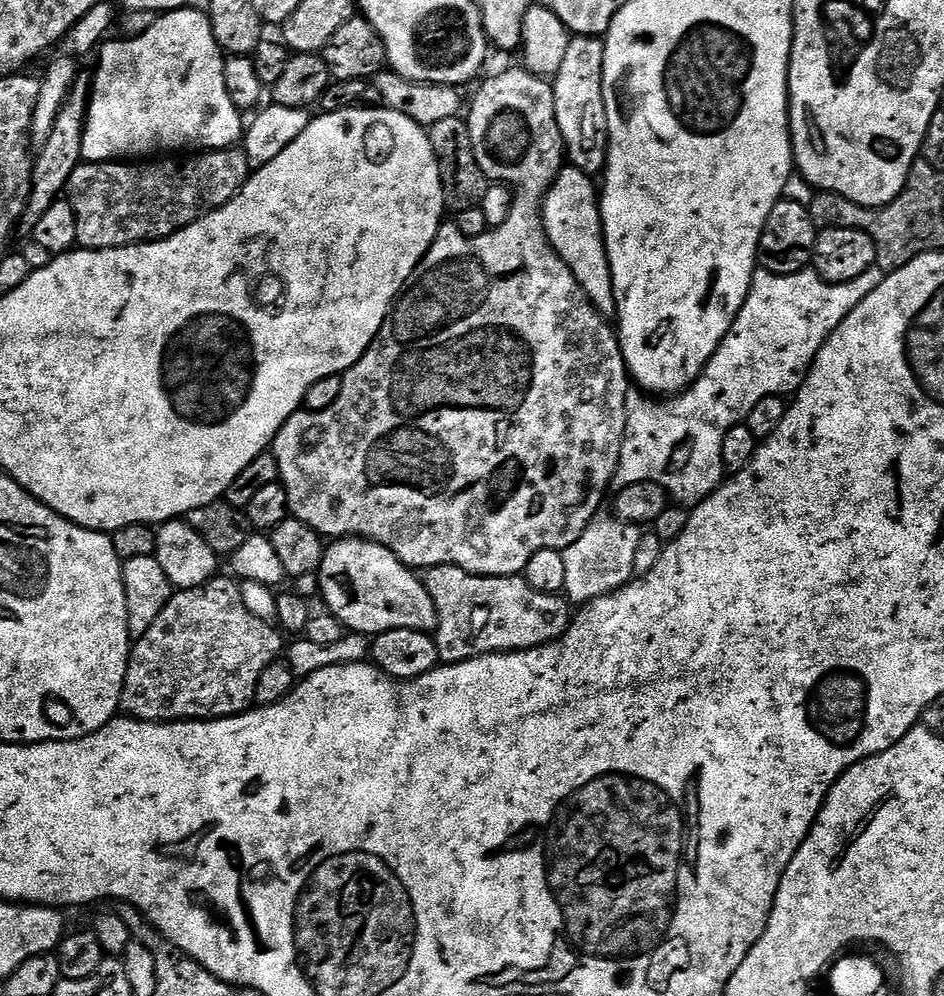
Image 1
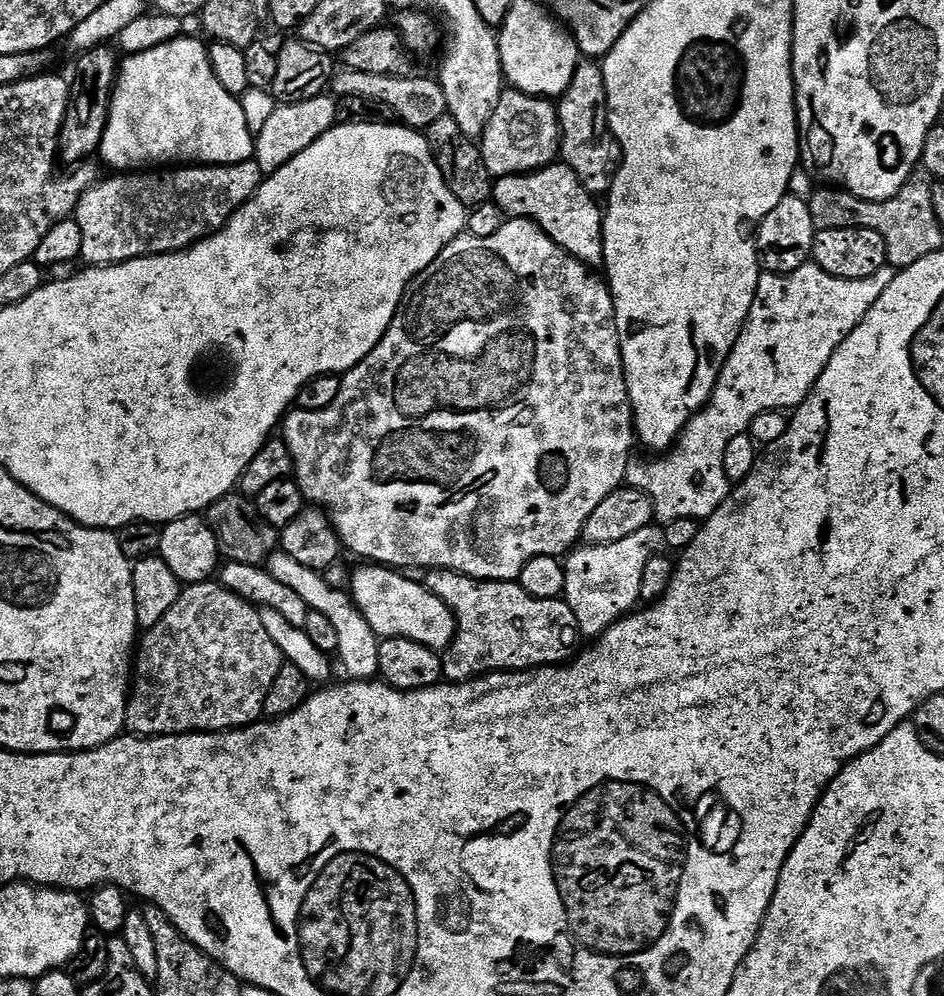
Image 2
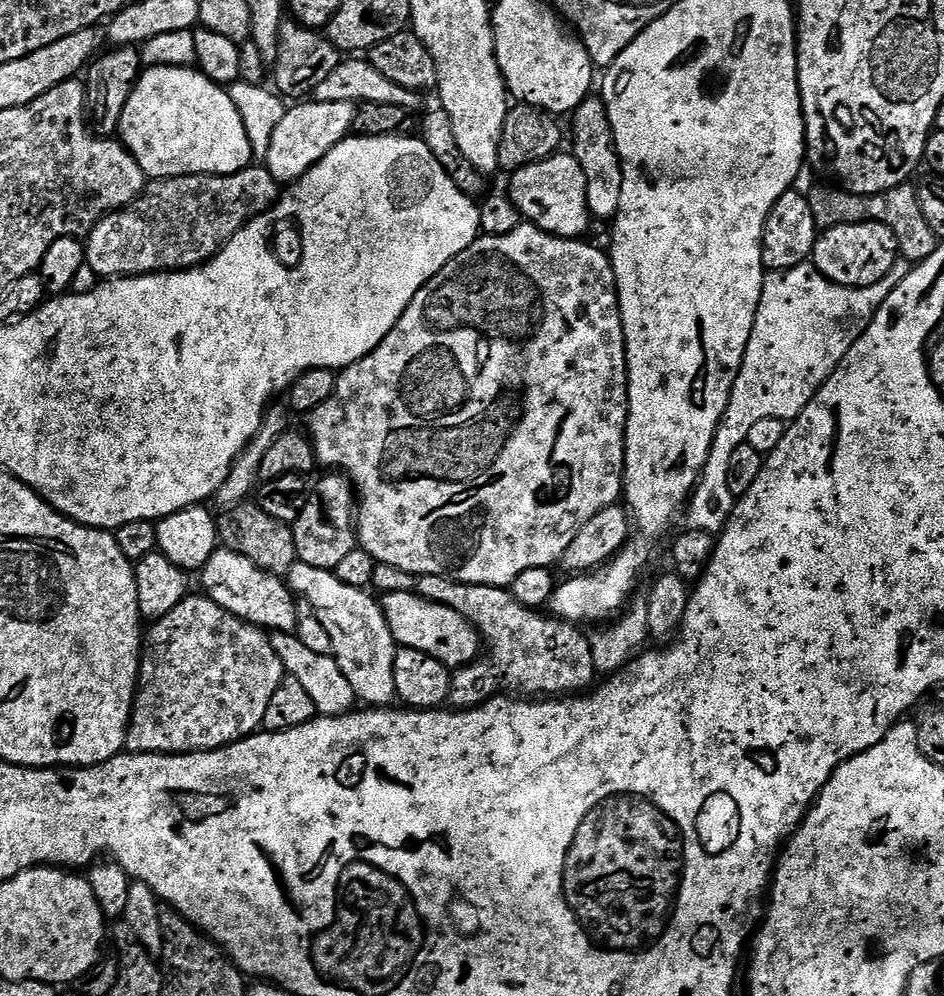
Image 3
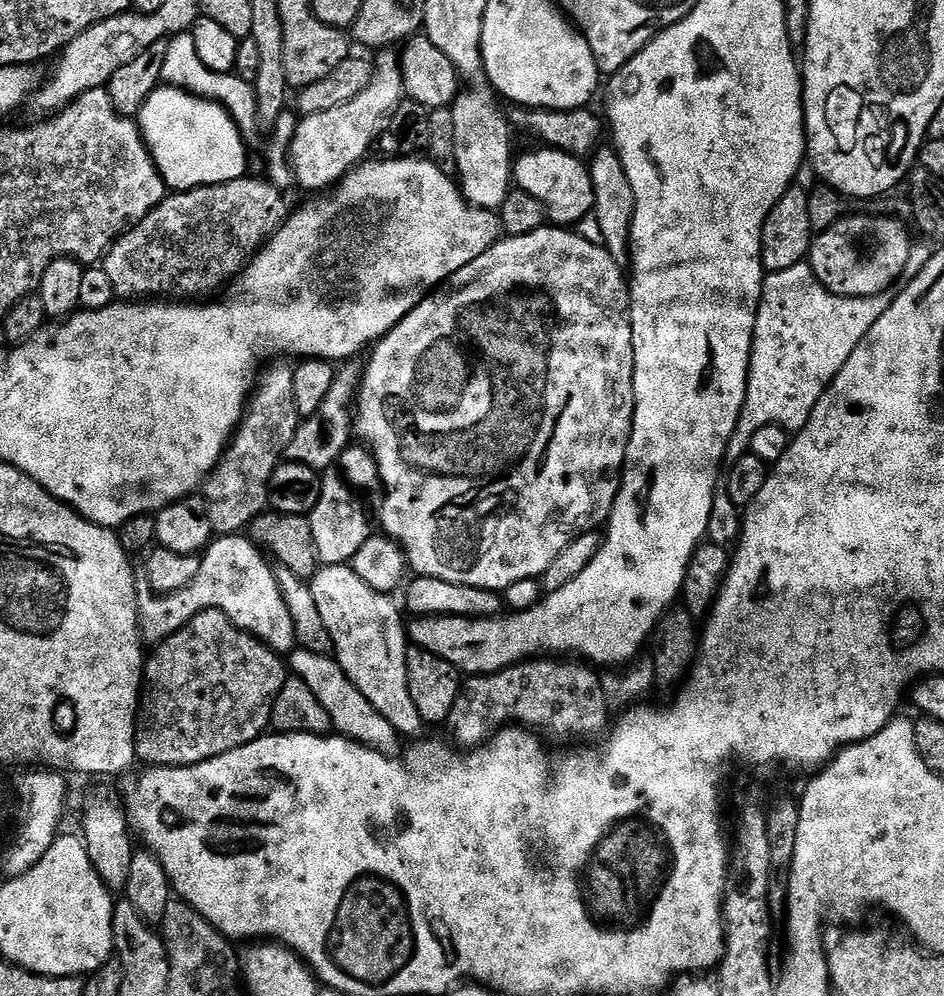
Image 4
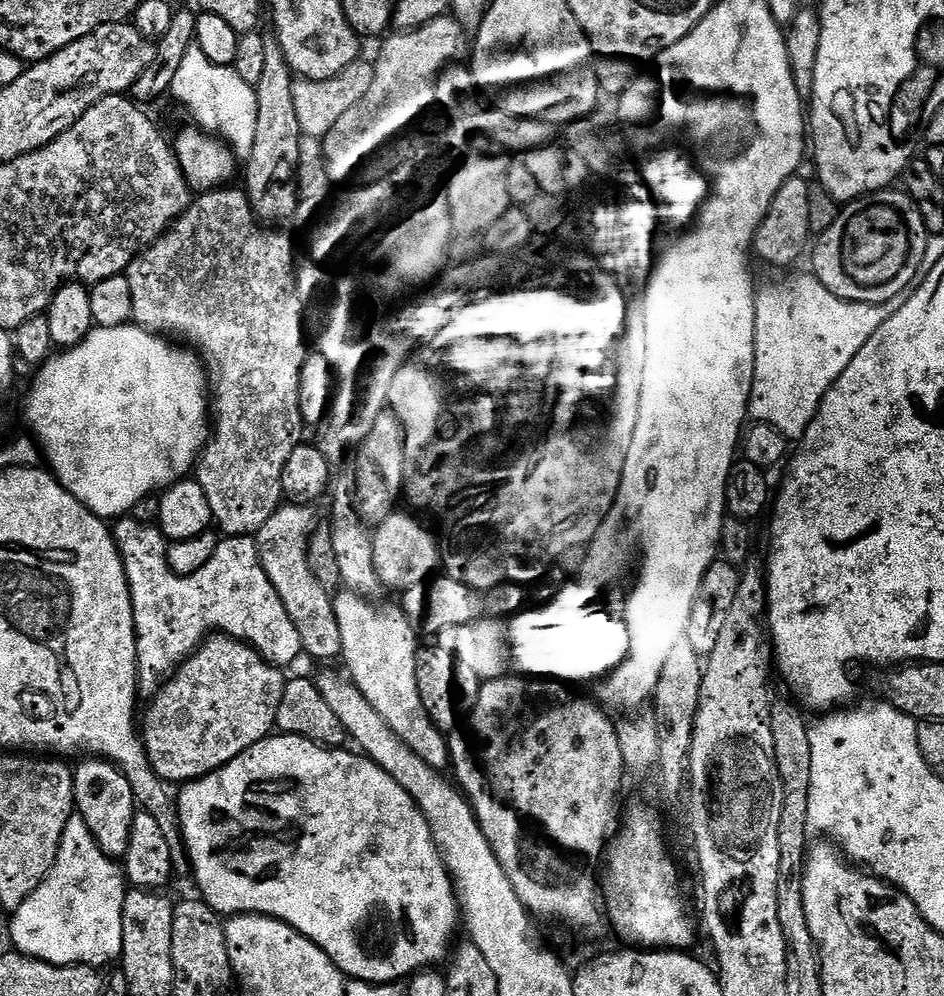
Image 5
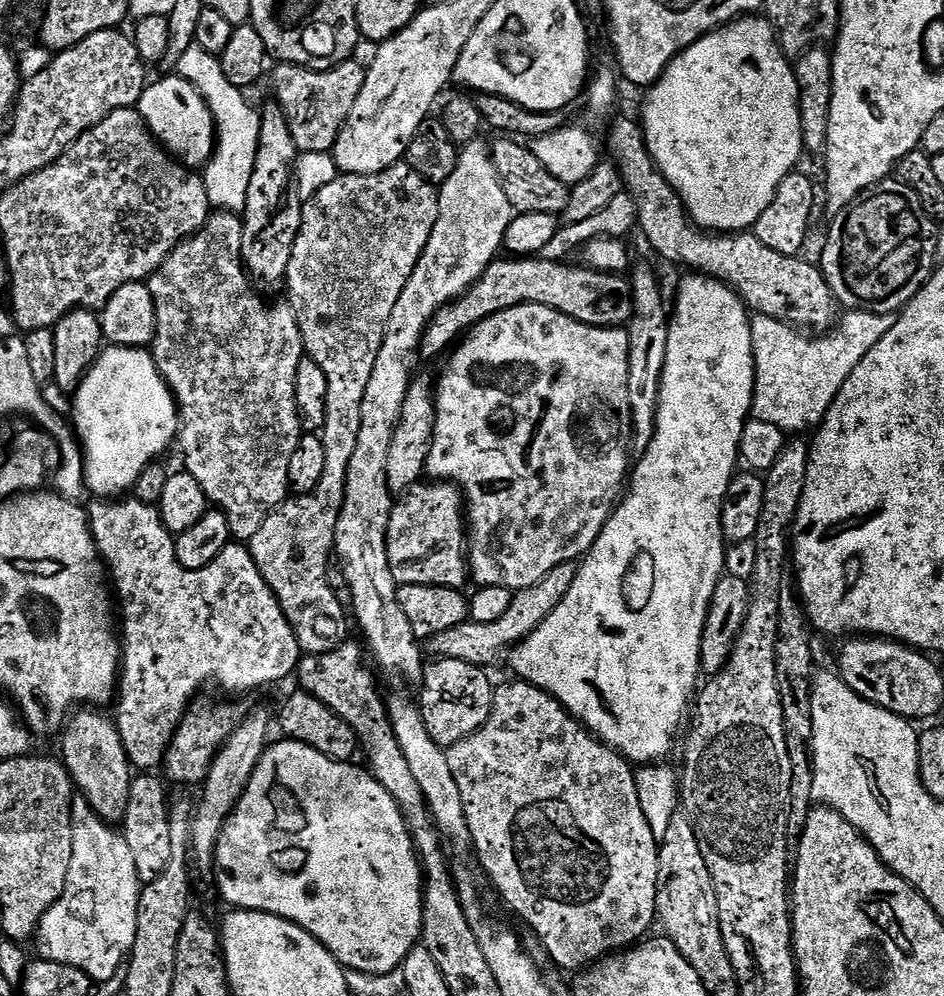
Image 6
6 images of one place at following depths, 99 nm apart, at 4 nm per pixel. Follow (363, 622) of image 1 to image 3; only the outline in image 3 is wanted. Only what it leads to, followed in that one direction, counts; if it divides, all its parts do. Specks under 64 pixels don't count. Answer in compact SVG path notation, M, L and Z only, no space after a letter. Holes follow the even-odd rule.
M392 592L385 600L382 600L384 617L391 626L392 636L401 648L413 648L430 654L430 658L438 658L450 670L463 668L477 659L482 652L482 637L476 628L463 616L445 604L437 604L427 595L415 596L412 592Z

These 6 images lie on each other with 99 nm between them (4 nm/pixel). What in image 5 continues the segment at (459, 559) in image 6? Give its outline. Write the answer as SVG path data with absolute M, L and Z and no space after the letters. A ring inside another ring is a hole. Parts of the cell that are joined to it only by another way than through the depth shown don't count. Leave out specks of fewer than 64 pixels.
M391 512L381 524L375 525L372 532L374 570L378 572L381 585L396 594L403 594L410 590L410 586L425 583L442 564L441 541L440 544L436 541L435 534L418 517L411 516L416 514L408 512Z

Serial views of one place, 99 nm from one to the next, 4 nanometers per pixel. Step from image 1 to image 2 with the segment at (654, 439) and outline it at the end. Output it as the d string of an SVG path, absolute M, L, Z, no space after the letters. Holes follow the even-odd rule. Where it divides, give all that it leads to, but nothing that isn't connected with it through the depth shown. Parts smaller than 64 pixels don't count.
M814 262L804 264L798 270L787 274L761 275L752 308L744 321L744 328L736 340L736 346L732 348L728 361L724 363L724 368L716 380L712 399L693 415L691 422L680 431L679 440L667 449L663 458L652 458L656 460L650 461L649 464L629 463L627 487L639 488L656 502L669 500L670 503L676 504L677 513L691 514L700 522L707 520L730 494L730 481L726 478L724 469L724 455L726 446L730 446L730 438L745 435L753 418L758 414L799 408L812 392L816 379L826 370L838 345L860 325L862 318L866 318L866 314L874 306L876 299L884 293L893 275L893 269L885 266L870 278L843 280L824 272Z

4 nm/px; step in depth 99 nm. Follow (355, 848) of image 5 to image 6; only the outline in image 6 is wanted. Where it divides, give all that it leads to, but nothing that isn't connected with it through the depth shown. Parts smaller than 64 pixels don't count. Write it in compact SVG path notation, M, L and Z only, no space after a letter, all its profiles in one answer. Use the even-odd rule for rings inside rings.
M280 738L277 744L276 741L269 743L250 782L244 788L242 798L224 824L220 840L216 843L214 873L221 896L226 903L232 904L228 906L233 909L248 908L251 912L269 912L281 916L283 920L294 922L309 932L323 948L330 950L330 954L345 969L366 974L386 974L401 967L412 949L421 943L424 931L424 874L420 857L416 855L412 832L406 826L398 802L390 798L387 790L372 777L371 771L361 768L356 762L326 758L326 754L318 754L318 750L302 742Z

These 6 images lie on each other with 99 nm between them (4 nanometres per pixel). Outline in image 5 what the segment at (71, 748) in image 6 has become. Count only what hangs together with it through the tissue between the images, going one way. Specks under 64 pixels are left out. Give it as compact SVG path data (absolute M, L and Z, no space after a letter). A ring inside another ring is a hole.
M84 758L79 762L81 764L75 765L72 774L75 811L86 822L90 834L94 834L100 849L107 856L122 858L130 846L132 823L138 811L132 784L124 777L123 772L108 760Z

